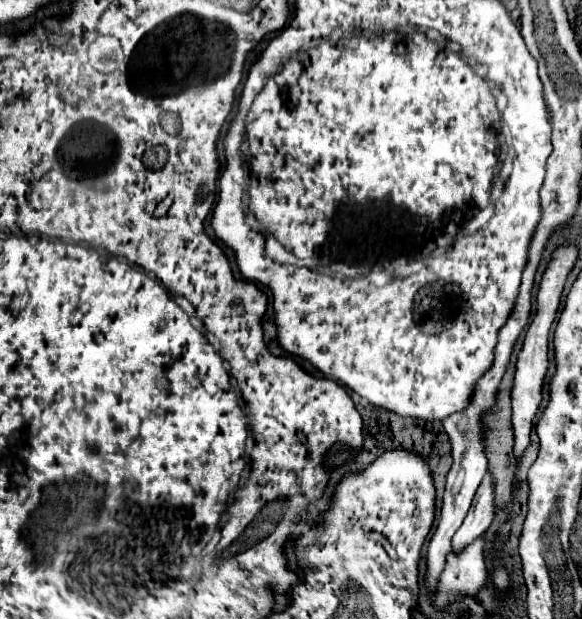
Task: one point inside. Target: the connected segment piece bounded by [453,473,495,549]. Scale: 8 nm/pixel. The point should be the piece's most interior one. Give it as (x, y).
(482, 511)

